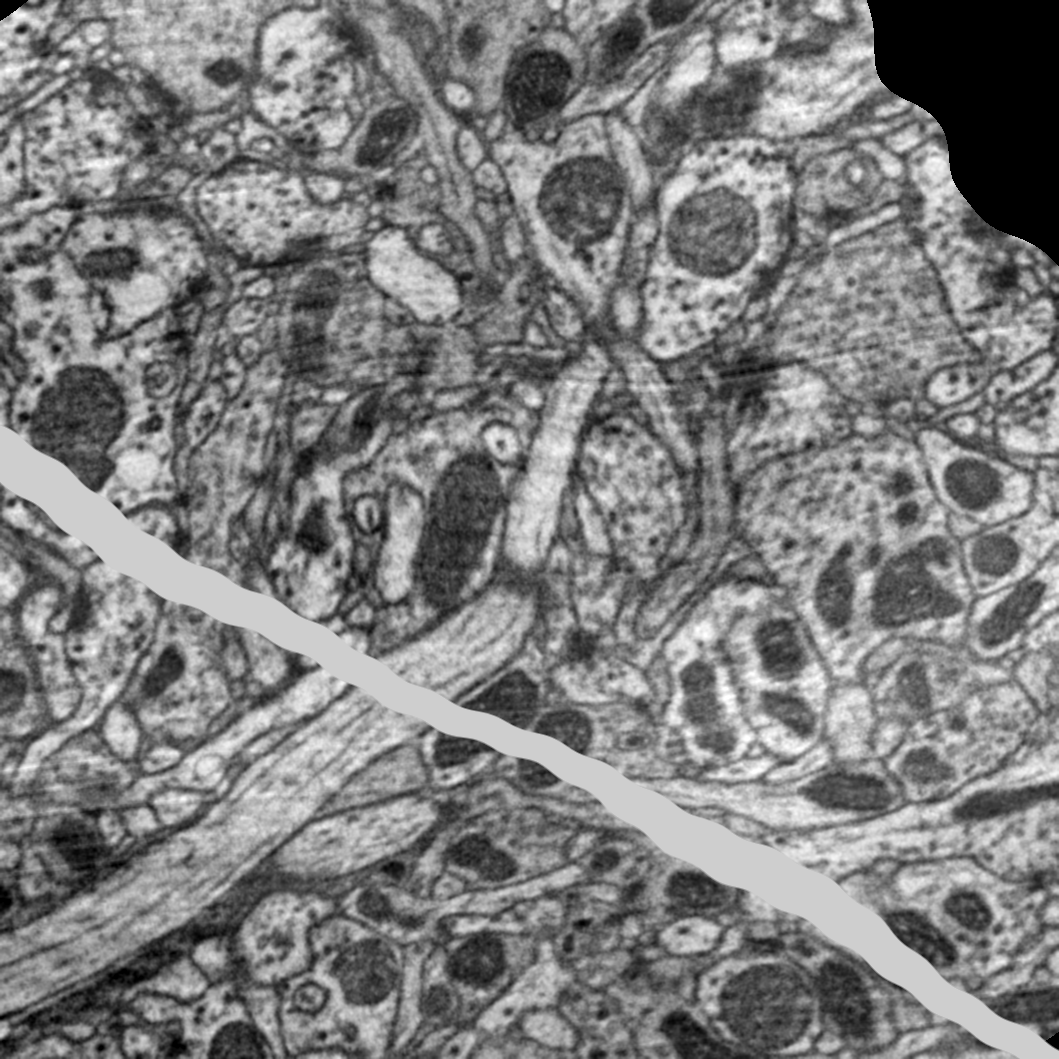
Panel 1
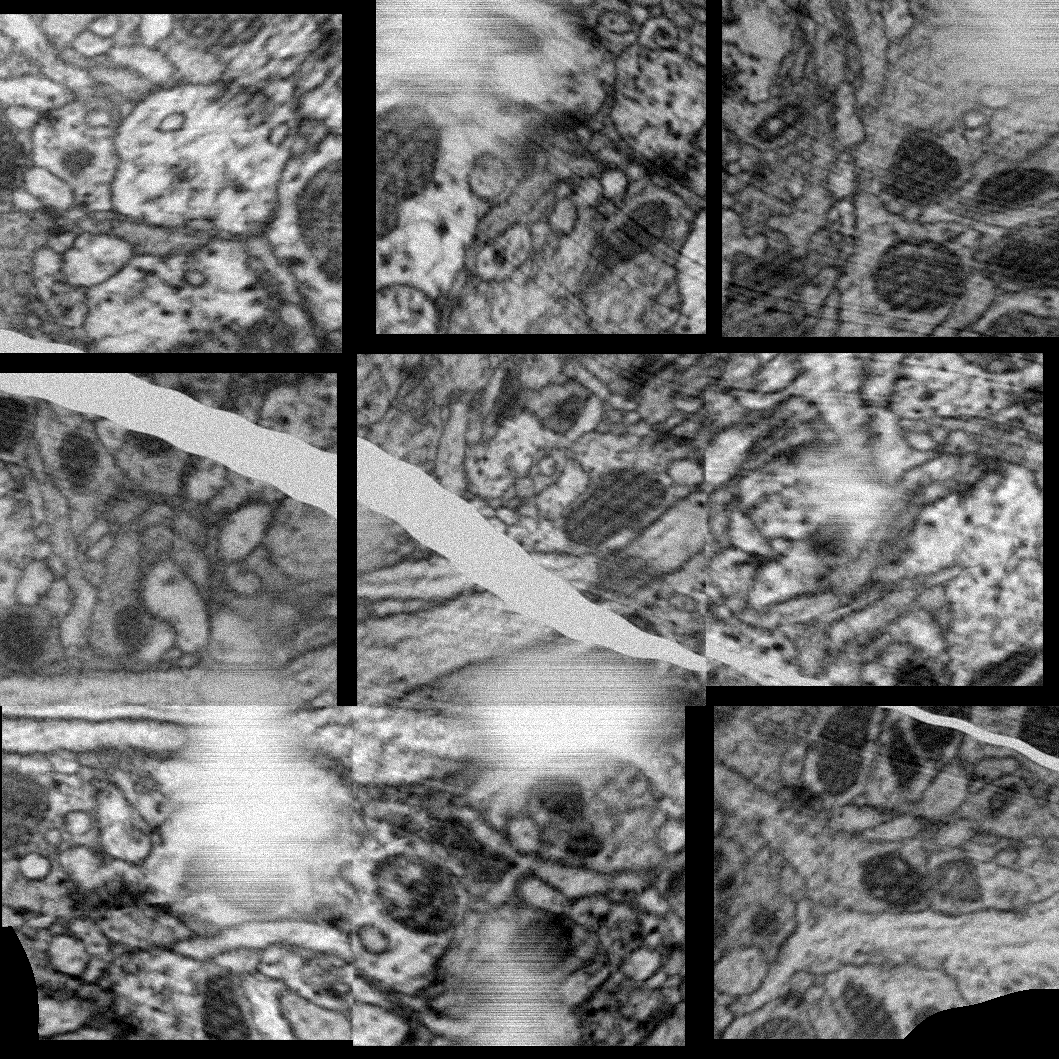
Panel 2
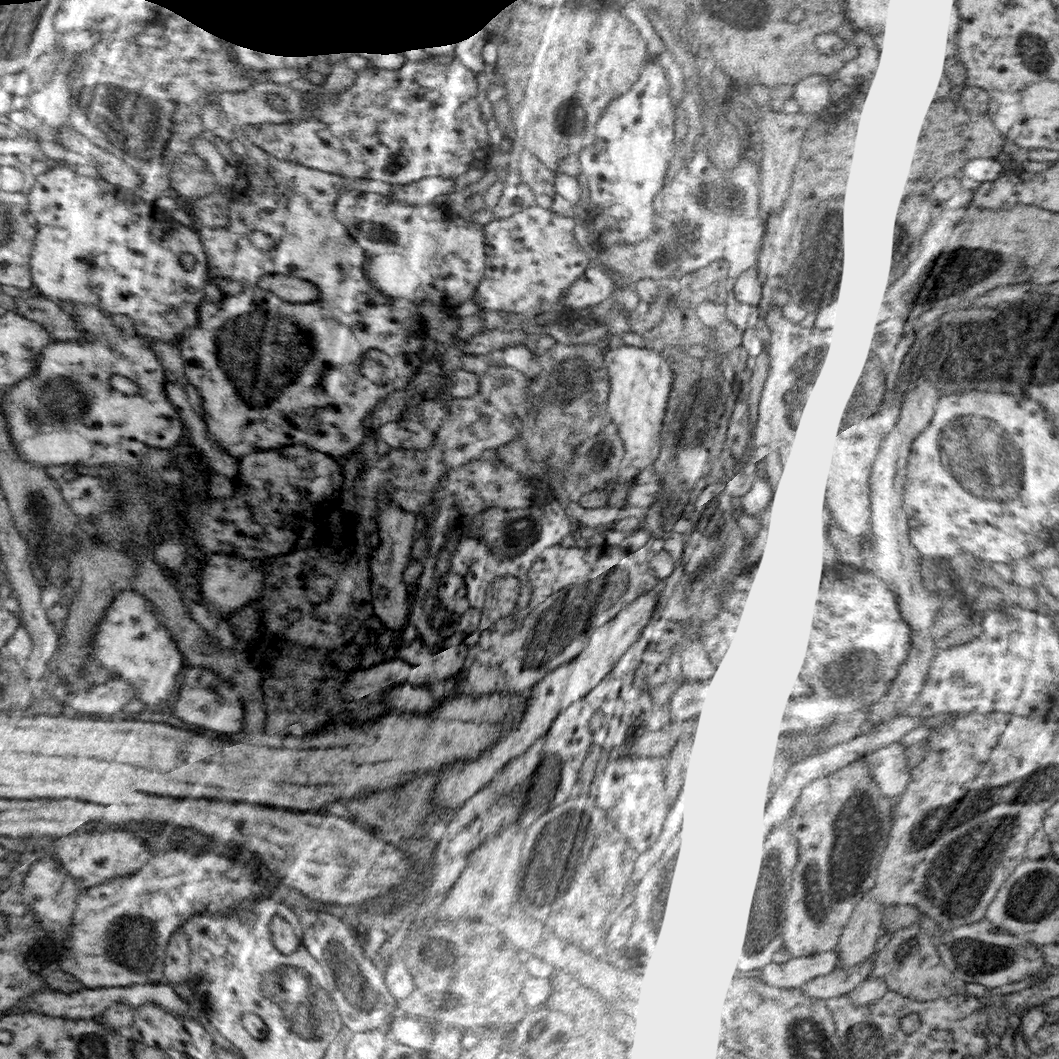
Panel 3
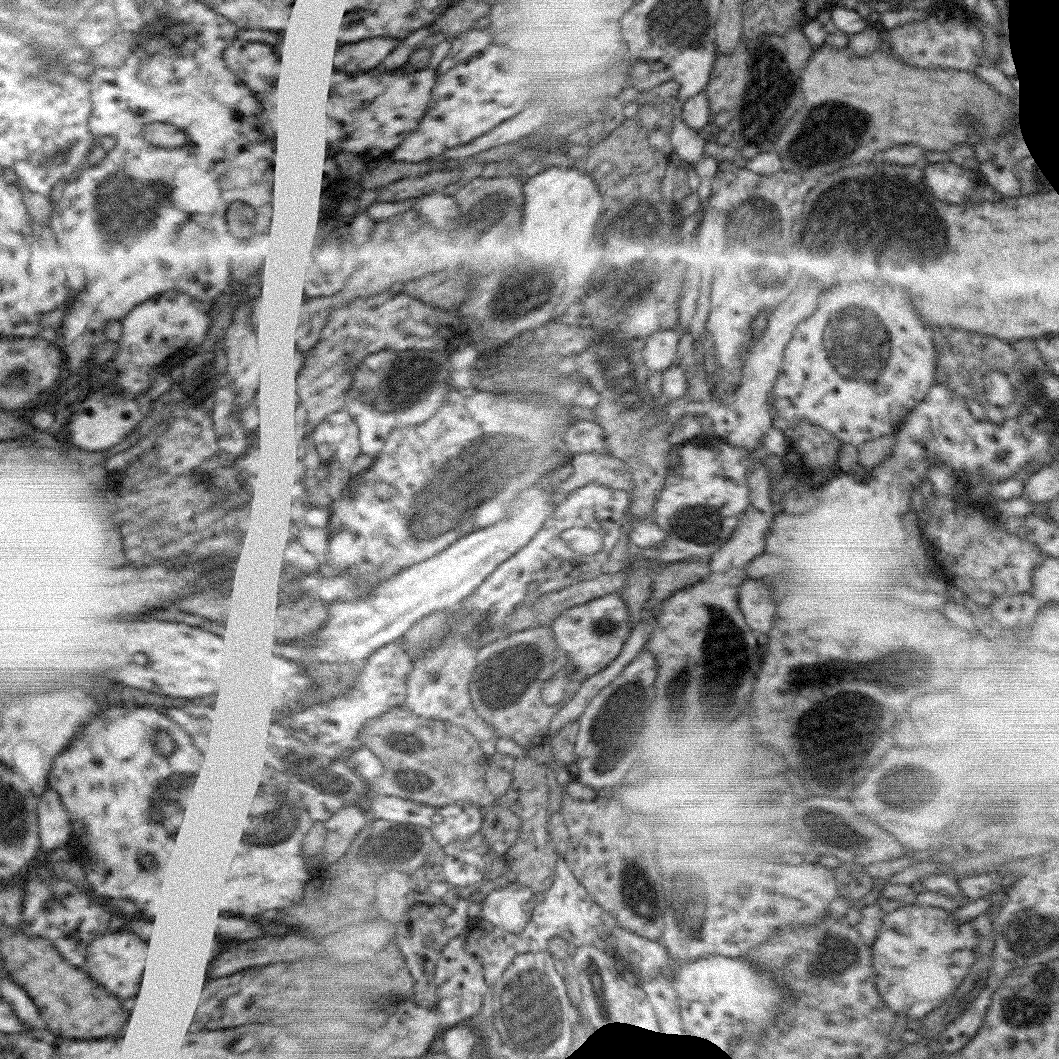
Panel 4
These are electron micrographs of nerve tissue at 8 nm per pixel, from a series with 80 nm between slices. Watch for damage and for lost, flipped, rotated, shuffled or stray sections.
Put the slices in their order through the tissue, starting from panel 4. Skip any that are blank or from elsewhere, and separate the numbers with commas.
4, 3, 2, 1

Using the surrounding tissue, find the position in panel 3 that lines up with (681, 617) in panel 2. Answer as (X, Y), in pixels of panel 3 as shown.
(592, 739)

